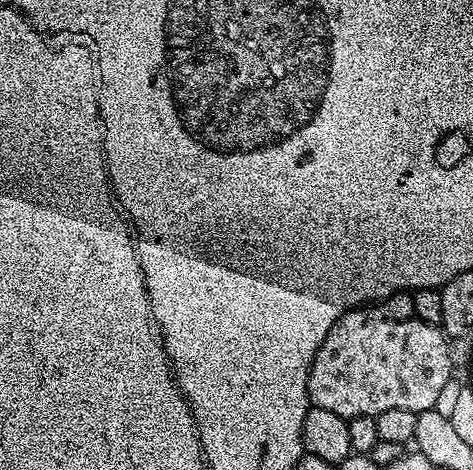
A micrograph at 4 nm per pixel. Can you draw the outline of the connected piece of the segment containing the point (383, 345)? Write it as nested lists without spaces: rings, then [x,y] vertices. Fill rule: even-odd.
[[[396,292],[374,304],[350,308],[339,319],[317,350],[307,375],[307,398],[314,407],[333,410],[333,414],[349,421],[354,416],[380,416],[385,410],[430,412],[445,382],[453,379],[448,337],[438,324],[430,324],[417,316],[414,302],[407,292]]]

